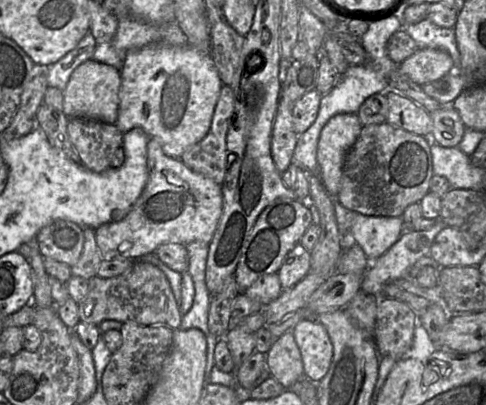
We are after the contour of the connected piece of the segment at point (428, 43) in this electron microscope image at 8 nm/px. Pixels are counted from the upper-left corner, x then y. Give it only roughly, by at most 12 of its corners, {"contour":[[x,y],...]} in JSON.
{"contour":[[427,18],[403,28],[418,49],[448,53],[461,70],[454,28],[441,28]]}

